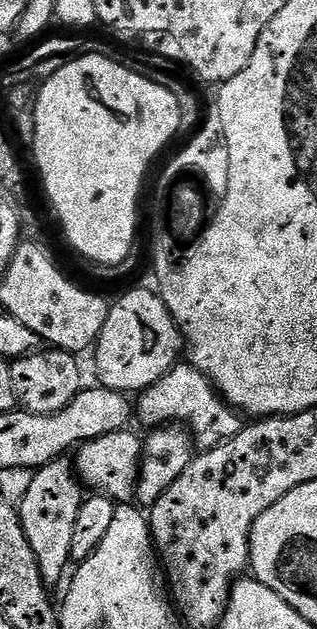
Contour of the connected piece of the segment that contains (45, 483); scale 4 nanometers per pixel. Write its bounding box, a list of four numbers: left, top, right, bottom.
[17,456,85,588]

